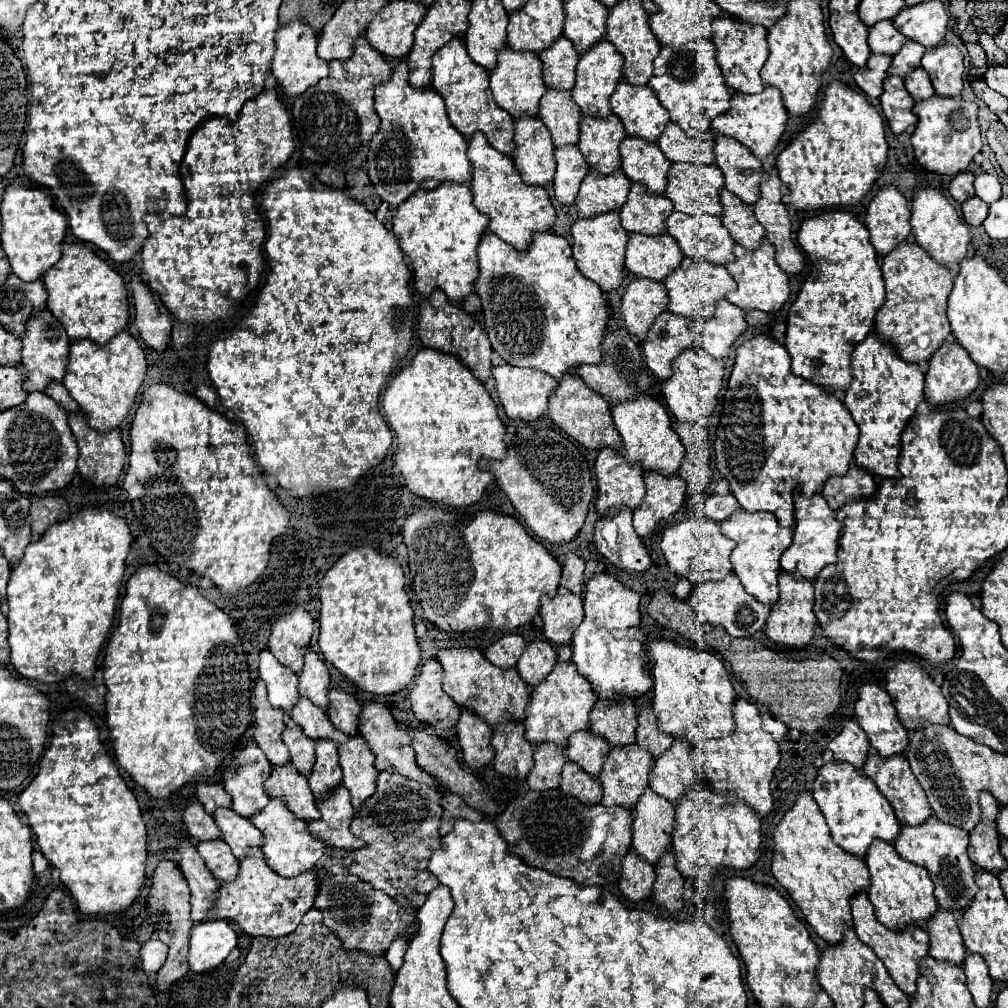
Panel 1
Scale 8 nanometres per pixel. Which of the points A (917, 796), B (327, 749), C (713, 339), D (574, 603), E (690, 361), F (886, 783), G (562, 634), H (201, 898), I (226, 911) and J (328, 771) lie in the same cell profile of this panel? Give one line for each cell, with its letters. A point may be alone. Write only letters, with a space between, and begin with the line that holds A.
A F
B J
C
D G
E
H
I

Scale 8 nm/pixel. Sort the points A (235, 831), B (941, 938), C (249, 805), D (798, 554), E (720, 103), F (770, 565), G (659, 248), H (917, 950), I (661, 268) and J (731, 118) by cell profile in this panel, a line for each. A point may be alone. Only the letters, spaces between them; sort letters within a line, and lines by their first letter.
A
B
C
D
E
F
G I
H
J

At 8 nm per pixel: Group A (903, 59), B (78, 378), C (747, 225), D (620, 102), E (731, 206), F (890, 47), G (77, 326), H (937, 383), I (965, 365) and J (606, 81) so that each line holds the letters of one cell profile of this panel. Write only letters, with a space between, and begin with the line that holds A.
A
B
C E
D
F
G
H I
J

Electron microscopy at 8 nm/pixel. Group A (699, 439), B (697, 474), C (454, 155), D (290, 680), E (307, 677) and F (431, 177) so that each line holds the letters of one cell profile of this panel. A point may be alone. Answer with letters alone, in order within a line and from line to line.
A B
C F
D
E

